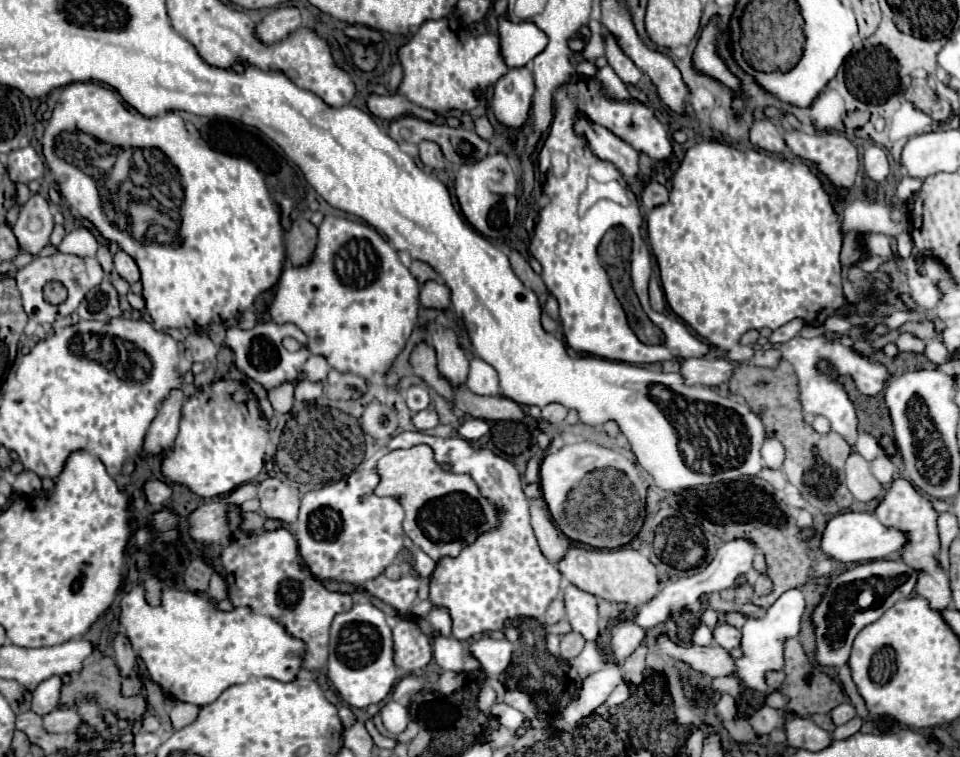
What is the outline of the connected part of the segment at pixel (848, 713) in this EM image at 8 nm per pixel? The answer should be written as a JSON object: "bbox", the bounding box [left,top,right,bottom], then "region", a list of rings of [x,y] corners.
{"bbox":[831,702,855,726],"region":[[[845,702],[845,704],[839,704],[835,710],[831,710],[831,718],[837,726],[849,722],[851,718],[855,718],[855,706],[851,702]]]}

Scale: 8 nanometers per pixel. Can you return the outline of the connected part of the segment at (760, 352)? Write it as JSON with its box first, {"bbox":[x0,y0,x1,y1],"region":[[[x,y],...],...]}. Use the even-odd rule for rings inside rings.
{"bbox":[751,348,781,368],"region":[[[757,348],[755,356],[751,358],[751,364],[753,366],[763,366],[763,368],[775,368],[781,360],[781,352],[777,348],[769,348],[769,350],[763,350],[763,348]]]}

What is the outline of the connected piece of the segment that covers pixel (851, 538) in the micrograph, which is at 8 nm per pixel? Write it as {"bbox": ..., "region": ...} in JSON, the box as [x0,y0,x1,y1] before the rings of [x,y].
{"bbox":[821,512,909,564],"region":[[[843,512],[837,514],[829,520],[825,532],[823,532],[823,540],[821,540],[821,548],[825,554],[829,554],[831,558],[851,564],[851,562],[869,562],[869,560],[881,560],[893,552],[901,552],[903,546],[907,546],[909,538],[905,532],[883,526],[879,522],[879,518],[875,518],[875,514],[869,512]]]}

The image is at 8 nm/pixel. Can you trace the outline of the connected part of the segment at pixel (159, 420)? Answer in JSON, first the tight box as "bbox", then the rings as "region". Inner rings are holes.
{"bbox":[143,388,183,454],"region":[[[175,388],[169,392],[169,396],[163,400],[155,420],[151,422],[145,444],[143,444],[143,454],[159,454],[167,448],[173,446],[179,430],[179,416],[181,416],[181,406],[183,406],[183,388]]]}

